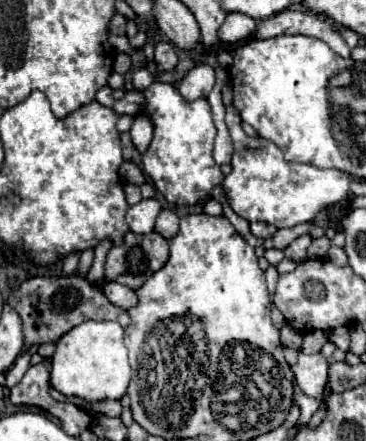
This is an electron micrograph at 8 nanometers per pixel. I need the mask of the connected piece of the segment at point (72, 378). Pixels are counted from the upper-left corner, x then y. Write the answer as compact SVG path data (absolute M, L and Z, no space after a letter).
M84 321L82 325L70 329L70 333L58 339L52 355L52 387L66 397L76 395L86 401L120 399L130 383L128 351L122 337L124 329L116 321Z

